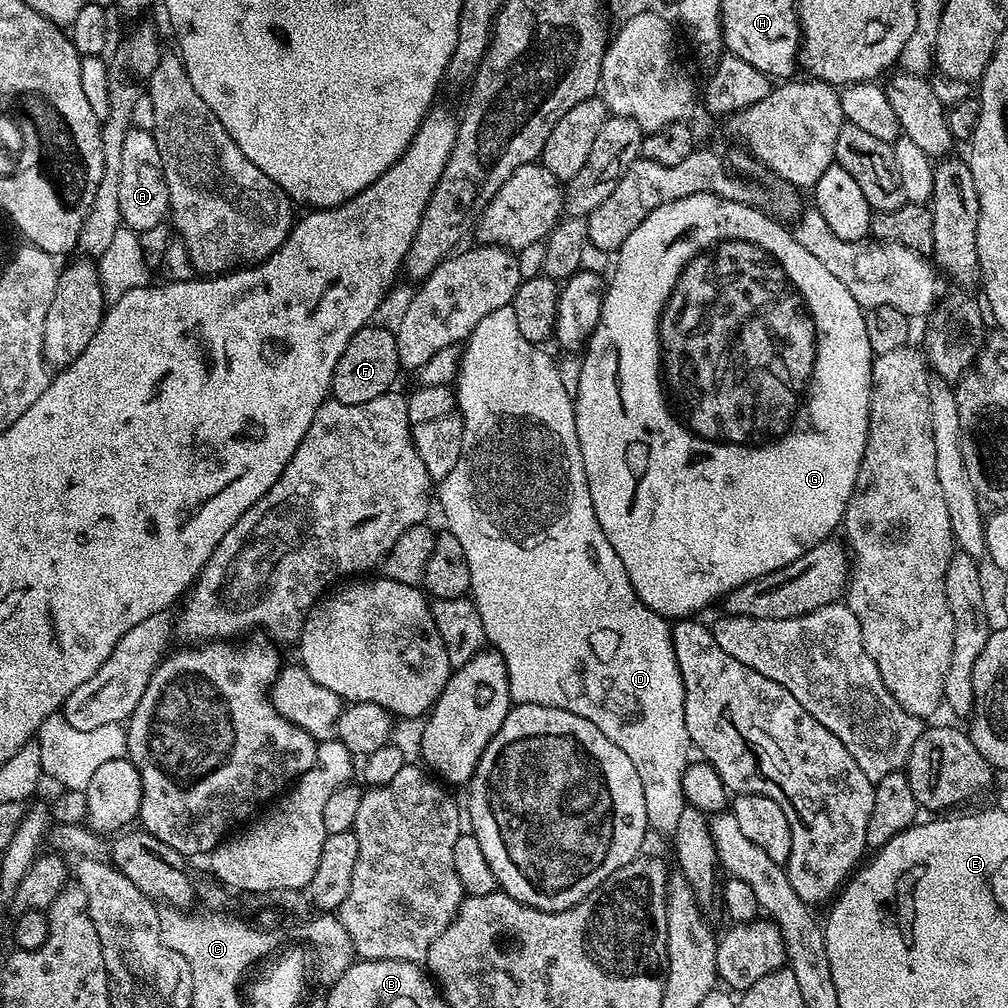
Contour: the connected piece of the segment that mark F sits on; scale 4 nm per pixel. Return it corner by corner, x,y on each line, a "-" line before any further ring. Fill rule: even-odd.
359,328
346,342
346,350
342,350
342,358
338,358
338,366
334,366
331,399
343,404
361,404
370,402
370,398
378,398
382,394
393,391
396,375
402,372
396,345
396,333
389,328

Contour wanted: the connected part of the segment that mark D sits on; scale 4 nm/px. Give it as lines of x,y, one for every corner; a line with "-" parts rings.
511,306
502,310
494,310
494,314
486,314
478,326
468,336
460,354
460,370
456,373
454,391
456,408
460,420
464,424
464,441
462,454
458,458
458,466
450,470
445,480
439,481
438,500
444,507
444,520
447,531
462,542
462,550
466,554
466,562
470,566
471,599
482,618
484,639
506,662
510,694
513,705
541,704
551,708
570,710
570,714
578,714
578,718
586,718
586,722
594,722
630,762
636,764
638,778
642,778
642,790
646,794
646,818
648,827
653,833
671,834
678,826
678,818
686,806
683,794
684,769
690,764
688,752
692,748
692,740
686,730
686,710
684,709
684,687
682,674
678,670
678,662
672,645
672,630
669,621
659,616
650,606
646,606
638,598
634,586
630,582
630,574
626,574
626,566
622,566
622,558
614,554
614,546
610,546
610,538
598,526
598,514
594,514
594,502
590,502
590,486
586,482
586,470
582,462
582,450
578,442
576,429
576,406
573,393
564,385
556,364
544,353
539,344
531,344
522,338
522,330
518,330
518,321
514,318

